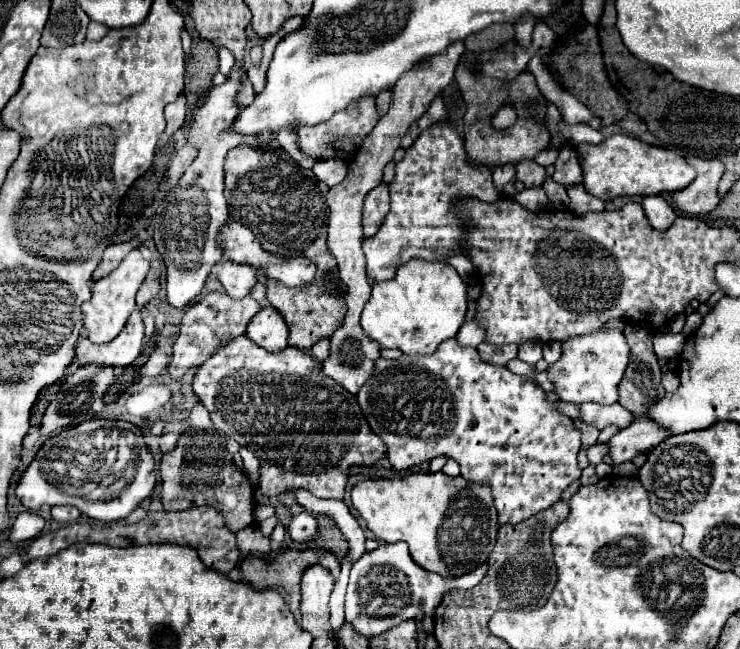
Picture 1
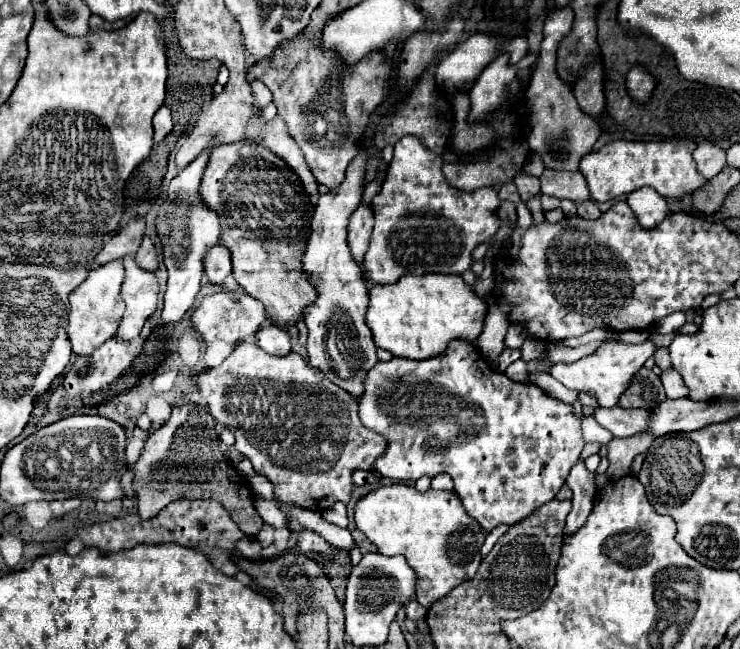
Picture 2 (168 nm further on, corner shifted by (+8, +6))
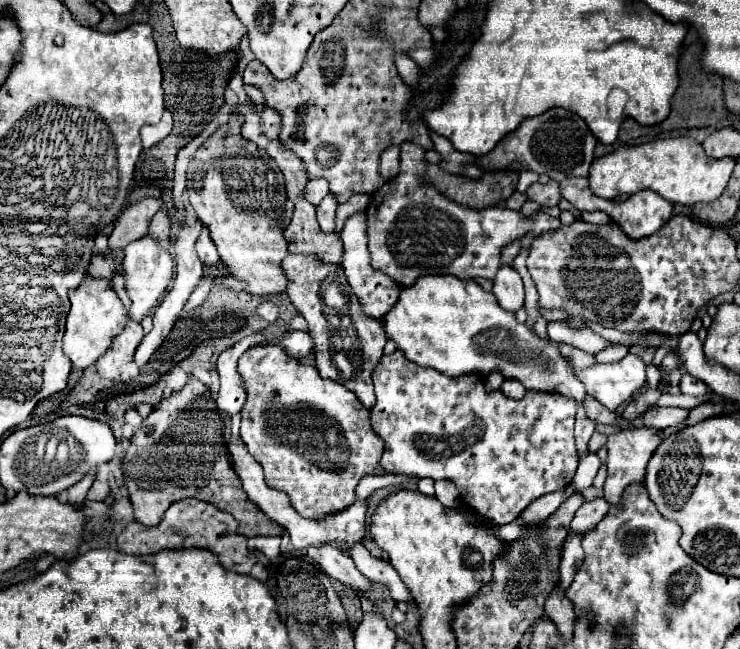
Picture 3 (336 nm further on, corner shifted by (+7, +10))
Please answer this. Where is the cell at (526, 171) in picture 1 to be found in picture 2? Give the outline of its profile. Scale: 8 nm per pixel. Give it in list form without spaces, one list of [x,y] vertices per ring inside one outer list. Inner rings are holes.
[[[519,172],[515,178],[513,178],[519,194],[521,194],[521,200],[529,200],[533,194],[539,192],[539,178],[537,176],[529,176],[525,172]]]

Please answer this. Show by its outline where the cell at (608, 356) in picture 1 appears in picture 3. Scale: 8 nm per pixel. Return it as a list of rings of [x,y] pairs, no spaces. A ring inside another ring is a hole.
[[[628,354],[614,364],[596,364],[580,370],[578,378],[586,386],[586,392],[596,398],[608,410],[616,410],[626,404],[630,396],[646,382],[646,364],[640,356]]]

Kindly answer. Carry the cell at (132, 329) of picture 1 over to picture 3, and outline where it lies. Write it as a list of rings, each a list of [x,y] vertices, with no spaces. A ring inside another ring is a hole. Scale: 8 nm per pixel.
[[[148,234],[144,238],[138,238],[136,242],[128,244],[124,248],[124,252],[126,252],[126,256],[124,256],[126,292],[132,300],[130,318],[134,322],[140,322],[148,310],[158,306],[158,298],[164,294],[164,290],[172,282],[172,278],[174,278],[174,256],[166,248],[158,246],[158,242]]]

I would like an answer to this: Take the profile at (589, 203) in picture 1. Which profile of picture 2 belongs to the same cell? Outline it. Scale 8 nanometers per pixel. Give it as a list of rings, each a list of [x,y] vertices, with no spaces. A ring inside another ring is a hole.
[[[585,200],[585,202],[577,202],[577,214],[581,218],[599,218],[601,210],[595,200]]]

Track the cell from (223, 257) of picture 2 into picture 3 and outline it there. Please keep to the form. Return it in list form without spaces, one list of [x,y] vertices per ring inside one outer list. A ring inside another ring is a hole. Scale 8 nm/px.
[[[202,228],[200,236],[198,236],[198,240],[196,240],[196,252],[198,252],[200,260],[202,260],[204,264],[208,264],[208,266],[214,266],[214,264],[218,264],[218,262],[220,262],[218,250],[216,250],[216,246],[214,246],[212,238],[210,238],[208,228]]]

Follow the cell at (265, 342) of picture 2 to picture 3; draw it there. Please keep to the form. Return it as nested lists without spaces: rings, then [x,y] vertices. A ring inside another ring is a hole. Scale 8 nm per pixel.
[[[288,332],[280,338],[280,342],[286,346],[286,352],[298,360],[310,356],[314,350],[314,342],[308,332]]]

